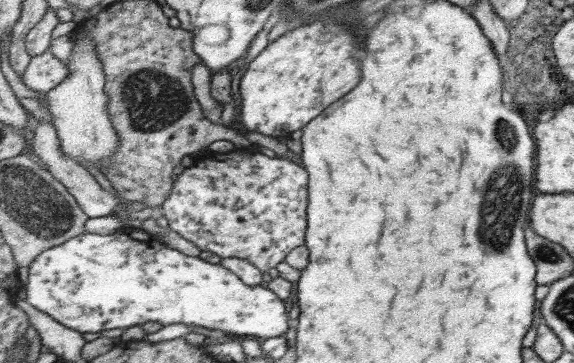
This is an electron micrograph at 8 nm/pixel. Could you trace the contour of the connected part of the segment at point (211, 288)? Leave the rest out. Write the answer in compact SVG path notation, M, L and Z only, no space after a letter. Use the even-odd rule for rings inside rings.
M124 229L122 231L119 230L113 235L103 233L91 234L85 232L81 236L74 237L72 240L50 248L43 252L43 254L33 262L32 266L29 266L28 283L24 288L26 289L27 301L33 306L50 314L55 320L61 322L61 324L82 333L101 332L101 330L111 330L111 328L126 329L140 326L145 324L145 322L157 321L164 325L183 323L186 325L193 325L194 327L205 327L210 330L222 330L226 334L259 336L259 338L269 339L275 338L276 336L283 336L285 332L290 331L290 326L292 325L287 308L285 308L285 301L281 300L273 290L269 290L267 287L263 288L263 286L260 285L253 286L245 284L244 280L241 280L241 277L237 276L237 273L231 272L231 270L225 268L221 263L213 264L212 262L203 260L200 256L189 256L187 253L165 244L145 230Z

